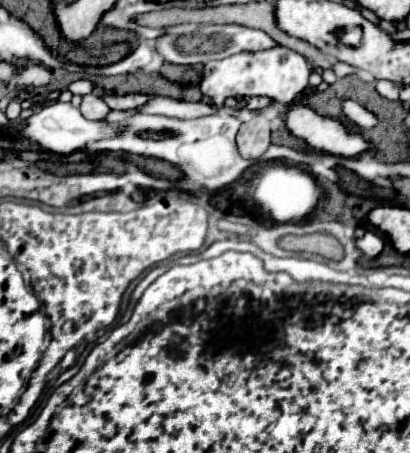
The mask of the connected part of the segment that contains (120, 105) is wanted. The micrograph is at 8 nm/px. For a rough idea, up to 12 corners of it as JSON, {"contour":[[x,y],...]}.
{"contour":[[105,93],[109,109],[129,111],[151,99],[151,95],[131,93],[115,97]]}

